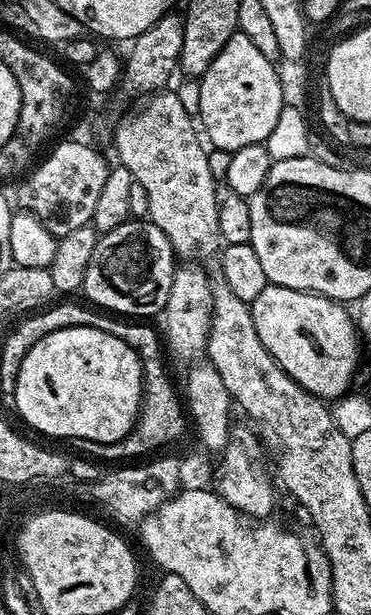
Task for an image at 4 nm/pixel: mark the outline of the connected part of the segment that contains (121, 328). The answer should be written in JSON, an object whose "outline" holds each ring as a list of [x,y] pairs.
{"outline":[[[75,308],[71,316],[76,325],[88,328],[100,328],[125,342],[144,361],[155,363],[155,373],[151,370],[144,371],[143,374],[143,402],[139,406],[139,417],[131,427],[131,433],[125,438],[121,438],[112,444],[98,444],[92,440],[76,440],[73,447],[79,456],[88,456],[91,460],[119,460],[115,462],[135,462],[140,458],[150,457],[158,453],[158,448],[165,444],[171,444],[183,432],[183,416],[185,420],[185,404],[175,393],[175,384],[171,381],[171,376],[167,373],[167,364],[163,361],[164,345],[161,343],[161,336],[150,328],[147,322],[132,322],[127,318],[120,318],[115,314],[104,314],[99,310],[86,312],[83,308]]]}

